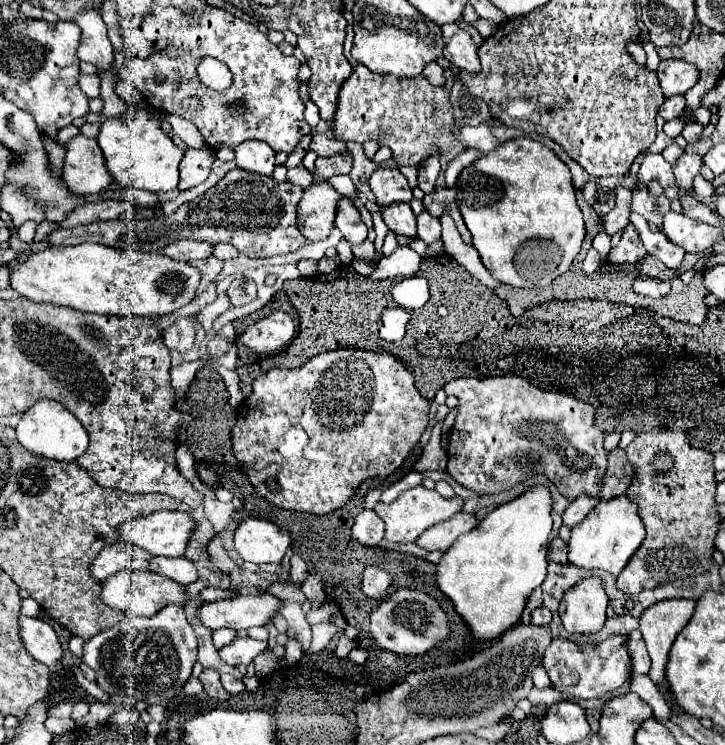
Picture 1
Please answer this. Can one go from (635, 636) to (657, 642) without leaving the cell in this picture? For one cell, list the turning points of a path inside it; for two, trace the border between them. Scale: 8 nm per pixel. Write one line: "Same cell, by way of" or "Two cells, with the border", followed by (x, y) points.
Two cells, with the border (639, 630), (640, 633), (642, 633), (642, 635), (644, 636), (644, 641), (646, 642), (647, 650), (651, 659), (650, 675)

